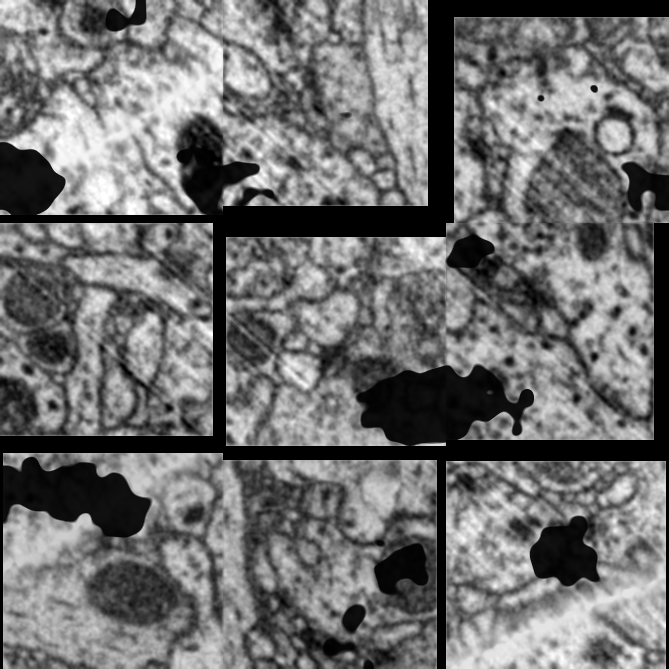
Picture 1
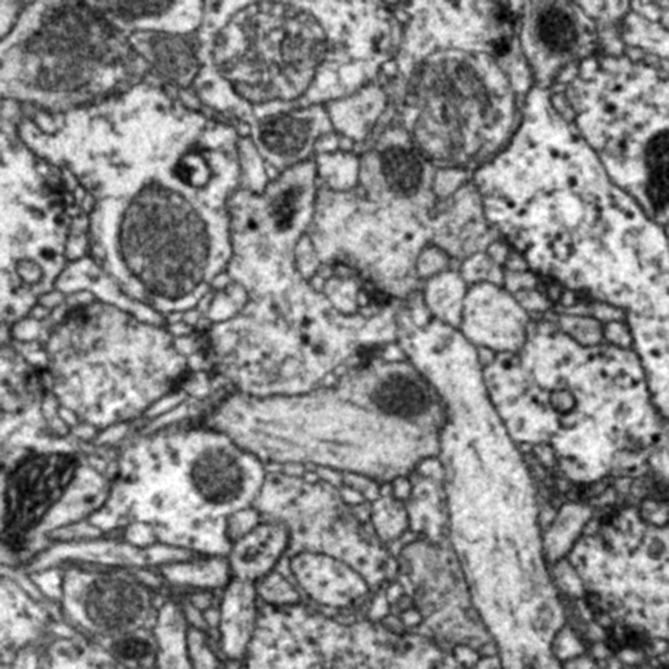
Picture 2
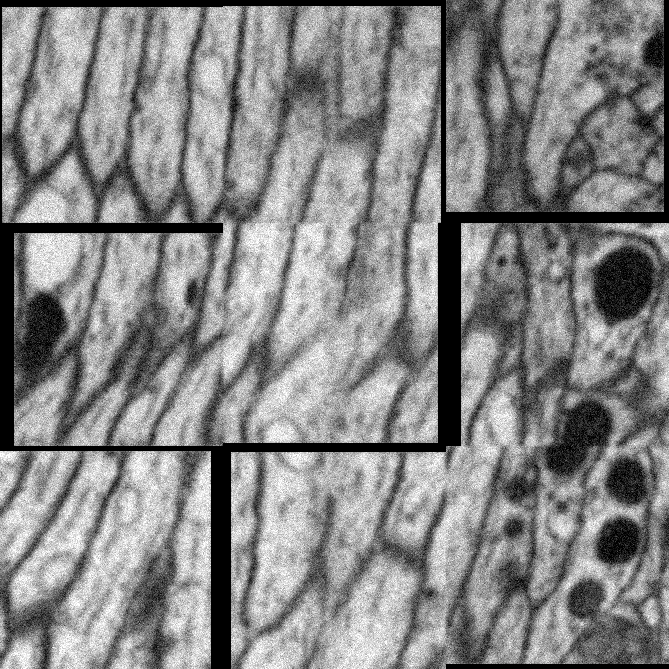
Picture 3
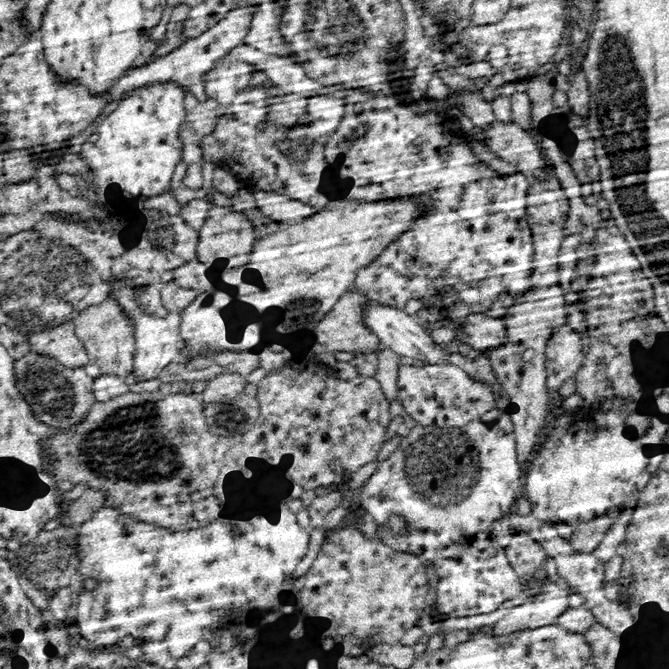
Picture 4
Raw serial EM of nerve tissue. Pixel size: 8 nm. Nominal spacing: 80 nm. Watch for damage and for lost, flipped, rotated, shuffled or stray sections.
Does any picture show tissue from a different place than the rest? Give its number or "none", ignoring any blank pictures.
3

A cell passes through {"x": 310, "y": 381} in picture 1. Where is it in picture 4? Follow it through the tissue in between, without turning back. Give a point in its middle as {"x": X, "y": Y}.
{"x": 158, "y": 341}

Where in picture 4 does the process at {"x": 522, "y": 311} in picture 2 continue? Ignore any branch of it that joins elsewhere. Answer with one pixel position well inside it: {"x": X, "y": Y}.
{"x": 226, "y": 238}

